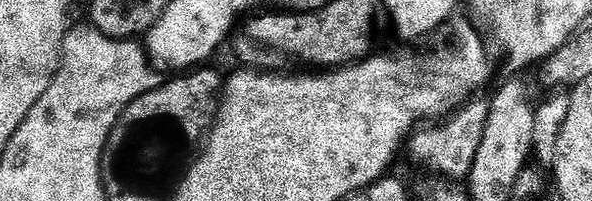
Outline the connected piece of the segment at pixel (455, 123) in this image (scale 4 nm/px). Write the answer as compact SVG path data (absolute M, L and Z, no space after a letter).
M474 97L462 104L453 113L447 114L441 121L435 122L433 125L426 125L421 129L413 132L412 138L408 143L408 151L410 147L410 155L422 167L427 167L433 174L438 177L445 177L451 181L462 181L467 178L472 169L472 161L476 161L476 153L480 149L480 141L484 137L484 125L488 125L488 113L490 112L490 99L478 99L482 97Z

